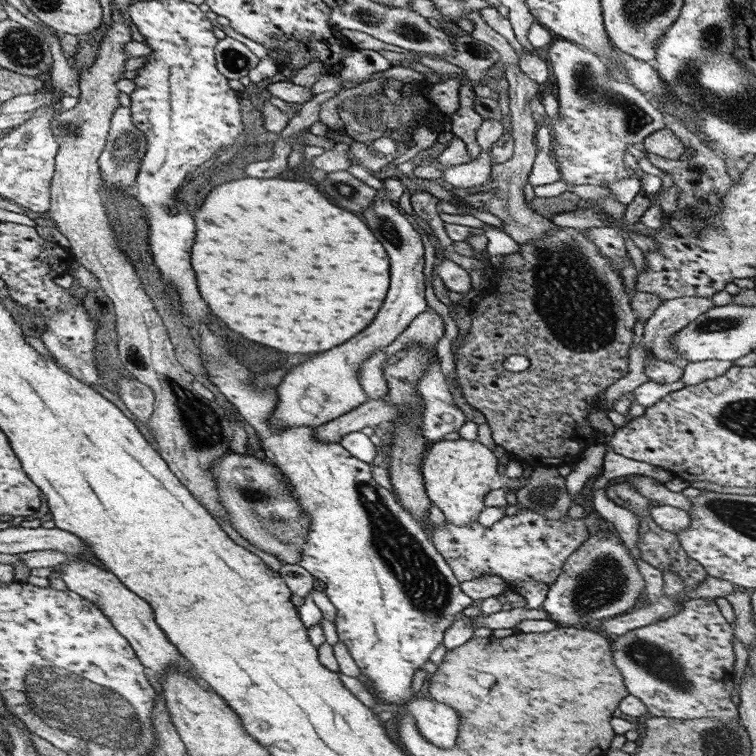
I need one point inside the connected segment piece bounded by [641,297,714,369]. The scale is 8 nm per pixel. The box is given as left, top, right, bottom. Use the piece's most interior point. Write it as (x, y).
(672, 315)

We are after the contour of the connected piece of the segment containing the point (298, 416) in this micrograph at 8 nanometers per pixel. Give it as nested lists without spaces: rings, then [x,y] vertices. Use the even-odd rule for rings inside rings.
[[[376,190],[378,196],[374,204],[363,212],[363,220],[367,222],[371,234],[379,240],[379,244],[385,248],[389,256],[389,290],[387,296],[375,314],[373,322],[355,338],[349,338],[347,342],[311,356],[297,366],[289,368],[285,372],[281,382],[276,386],[277,401],[275,407],[269,415],[271,426],[277,430],[285,428],[295,428],[295,426],[319,426],[337,418],[342,414],[353,410],[363,401],[368,400],[361,384],[359,384],[359,374],[357,369],[361,367],[361,361],[365,357],[371,357],[377,349],[381,351],[398,337],[413,318],[426,310],[426,302],[423,298],[423,244],[419,239],[419,234],[407,221],[405,216],[399,214],[393,204],[386,198],[386,190]]]

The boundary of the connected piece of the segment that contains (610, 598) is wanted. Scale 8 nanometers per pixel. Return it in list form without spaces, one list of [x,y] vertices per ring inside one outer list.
[[[603,528],[587,537],[567,557],[561,573],[548,585],[540,608],[558,626],[583,627],[589,622],[610,619],[631,610],[643,590],[645,581],[629,548],[615,533],[615,528]]]

